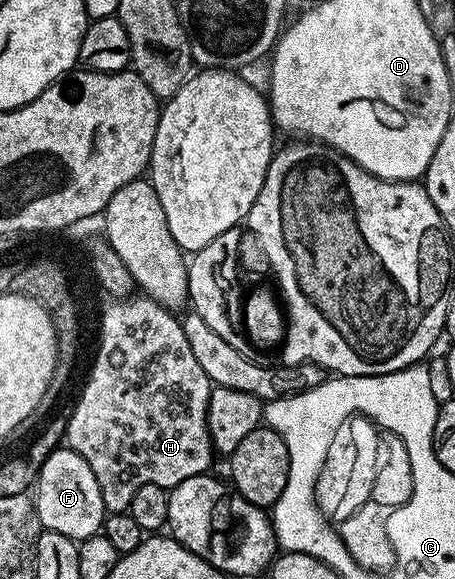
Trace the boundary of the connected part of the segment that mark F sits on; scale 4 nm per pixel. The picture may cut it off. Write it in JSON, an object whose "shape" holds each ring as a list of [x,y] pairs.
{"shape":[[[57,448],[49,459],[45,459],[33,489],[33,500],[40,526],[48,533],[65,535],[78,543],[96,536],[103,528],[105,510],[101,487],[97,487],[97,475],[93,475],[89,463],[85,463],[85,459],[72,449]]]}

